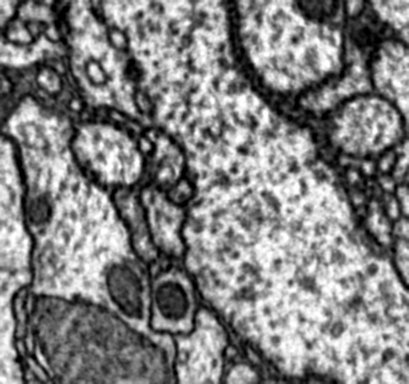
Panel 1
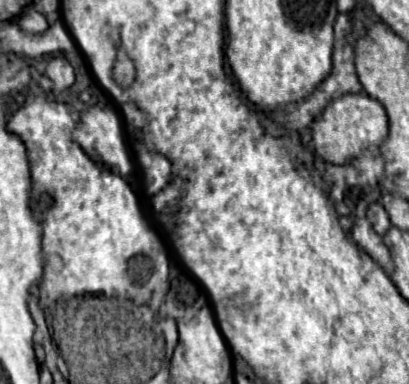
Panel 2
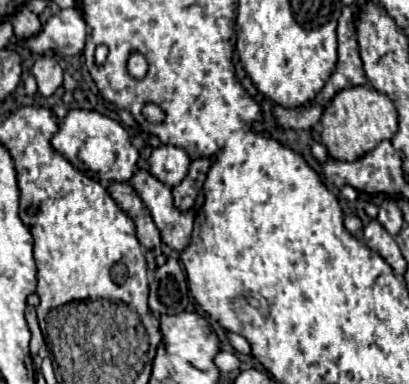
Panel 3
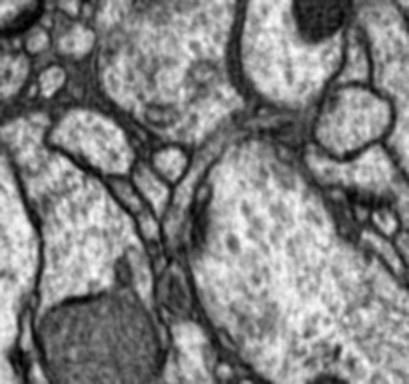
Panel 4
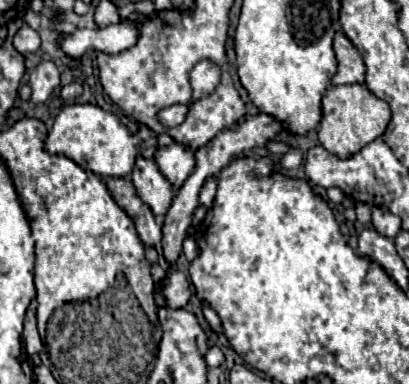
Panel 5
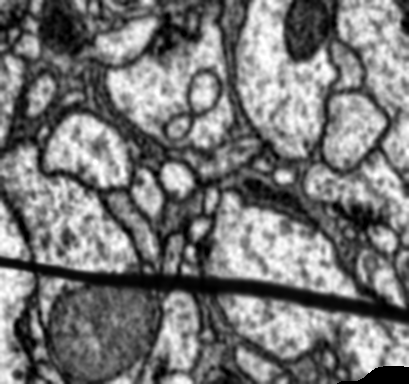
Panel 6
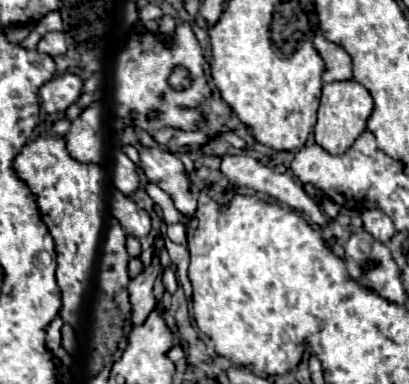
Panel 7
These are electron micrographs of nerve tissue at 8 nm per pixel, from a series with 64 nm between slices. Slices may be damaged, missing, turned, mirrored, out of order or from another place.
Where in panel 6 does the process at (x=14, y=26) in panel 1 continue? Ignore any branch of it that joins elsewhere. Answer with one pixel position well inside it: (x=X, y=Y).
(x=30, y=47)

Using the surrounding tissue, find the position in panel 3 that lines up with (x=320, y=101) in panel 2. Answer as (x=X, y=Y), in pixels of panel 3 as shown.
(x=331, y=95)

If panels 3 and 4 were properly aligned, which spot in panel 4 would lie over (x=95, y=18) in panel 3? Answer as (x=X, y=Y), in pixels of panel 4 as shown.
(x=99, y=23)

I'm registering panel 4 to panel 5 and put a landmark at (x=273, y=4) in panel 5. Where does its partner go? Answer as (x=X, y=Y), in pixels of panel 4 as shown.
(x=280, y=6)

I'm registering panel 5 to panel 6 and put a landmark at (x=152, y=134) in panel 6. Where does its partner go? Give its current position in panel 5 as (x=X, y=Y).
(x=153, y=122)

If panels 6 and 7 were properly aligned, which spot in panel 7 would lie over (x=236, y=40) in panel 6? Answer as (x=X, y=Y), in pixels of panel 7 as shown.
(x=212, y=28)

